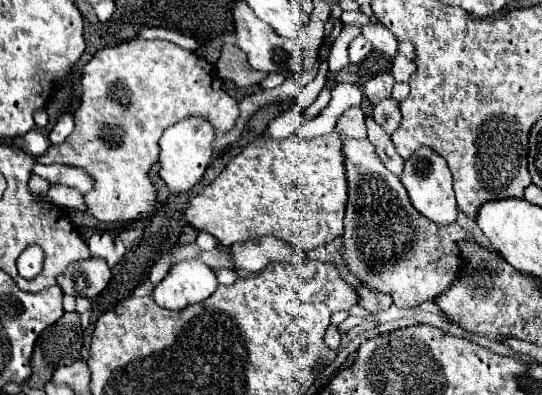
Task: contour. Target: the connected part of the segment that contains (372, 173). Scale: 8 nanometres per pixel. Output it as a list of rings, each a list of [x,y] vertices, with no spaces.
[[[345,138],[345,168],[349,182],[349,206],[345,214],[345,234],[343,234],[343,260],[347,268],[359,276],[361,282],[369,284],[377,292],[385,292],[393,298],[399,308],[415,308],[423,302],[437,302],[437,298],[451,288],[451,284],[461,276],[465,260],[461,258],[459,242],[475,242],[473,234],[461,226],[447,224],[437,226],[421,216],[409,202],[407,190],[401,180],[389,172],[369,140]]]

